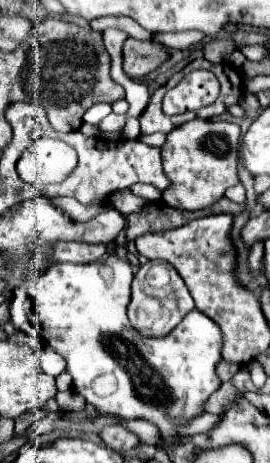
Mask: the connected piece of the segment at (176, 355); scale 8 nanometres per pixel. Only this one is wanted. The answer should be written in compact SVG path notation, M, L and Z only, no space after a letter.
M115 252L105 262L69 264L59 262L49 268L37 284L35 310L39 314L39 328L43 340L47 340L65 360L67 370L73 376L75 390L103 414L115 414L123 418L141 418L153 422L161 430L159 446L171 444L177 434L175 428L203 414L205 400L221 386L215 374L221 360L221 330L203 312L191 310L181 324L163 338L145 338L131 328L127 320L127 304L131 300L133 270L127 260L121 260Z

